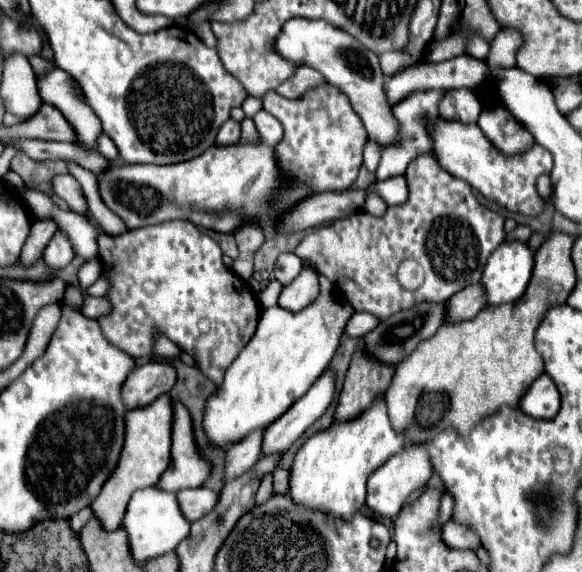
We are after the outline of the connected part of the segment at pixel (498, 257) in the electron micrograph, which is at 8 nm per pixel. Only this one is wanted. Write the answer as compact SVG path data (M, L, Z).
M504 241L484 267L488 305L514 303L526 291L532 277L534 251L524 241Z

